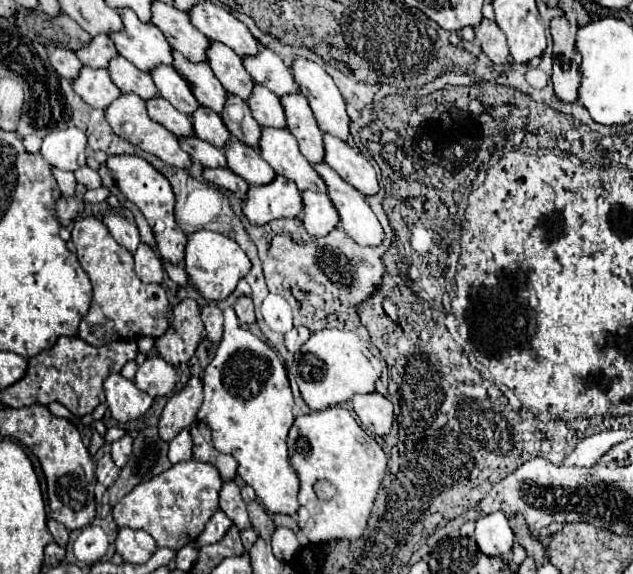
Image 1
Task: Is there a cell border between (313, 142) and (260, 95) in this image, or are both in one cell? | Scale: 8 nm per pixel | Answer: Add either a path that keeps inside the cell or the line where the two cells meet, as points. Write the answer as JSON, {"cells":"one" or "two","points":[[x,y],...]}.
{"cells":"two","points":[[281,98],[281,103],[283,104],[283,109],[285,110],[286,115],[287,128]]}

